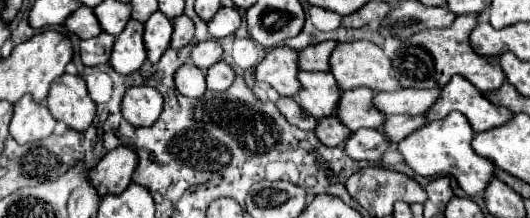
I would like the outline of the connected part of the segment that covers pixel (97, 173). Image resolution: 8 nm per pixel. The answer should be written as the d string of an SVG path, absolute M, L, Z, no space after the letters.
M116 147L108 151L94 169L88 171L88 179L100 197L108 193L122 193L132 183L132 173L138 165L138 155L130 147Z

